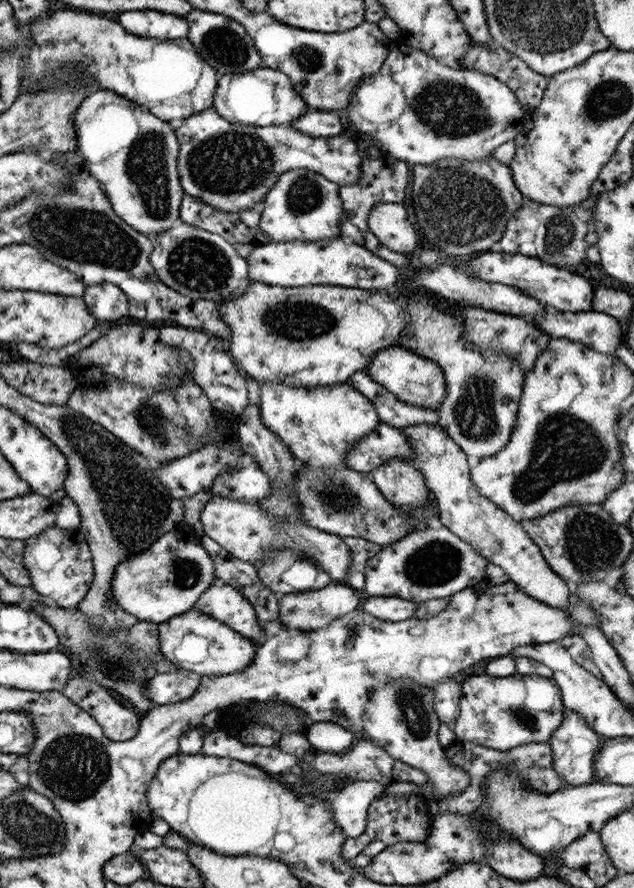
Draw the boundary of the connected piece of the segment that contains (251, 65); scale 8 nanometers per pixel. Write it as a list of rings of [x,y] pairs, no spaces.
[[[193,9],[183,18],[188,28],[187,40],[195,47],[197,54],[215,69],[217,76],[252,71],[261,66],[261,57],[257,54],[253,40],[247,35],[245,27],[233,18]]]

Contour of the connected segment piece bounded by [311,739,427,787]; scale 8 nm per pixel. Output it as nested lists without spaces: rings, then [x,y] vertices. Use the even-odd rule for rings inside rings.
[[[358,740],[351,745],[349,750],[337,753],[319,753],[315,755],[311,761],[311,767],[321,773],[349,775],[349,778],[359,781],[377,781],[384,786],[390,785],[392,782],[411,782],[421,787],[427,782],[427,775],[418,768],[406,765],[400,760],[391,758],[383,748],[377,746],[373,740]]]

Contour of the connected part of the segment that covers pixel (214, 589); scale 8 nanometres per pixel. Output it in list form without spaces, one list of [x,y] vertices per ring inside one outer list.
[[[214,583],[197,596],[193,610],[222,622],[237,635],[249,640],[265,635],[249,601],[229,585]]]

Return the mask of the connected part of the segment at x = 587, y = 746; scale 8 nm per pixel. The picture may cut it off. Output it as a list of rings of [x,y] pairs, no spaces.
[[[563,710],[561,724],[551,732],[550,748],[552,754],[553,770],[567,786],[581,786],[594,780],[593,761],[599,750],[602,738],[585,724],[585,720],[569,710]]]

